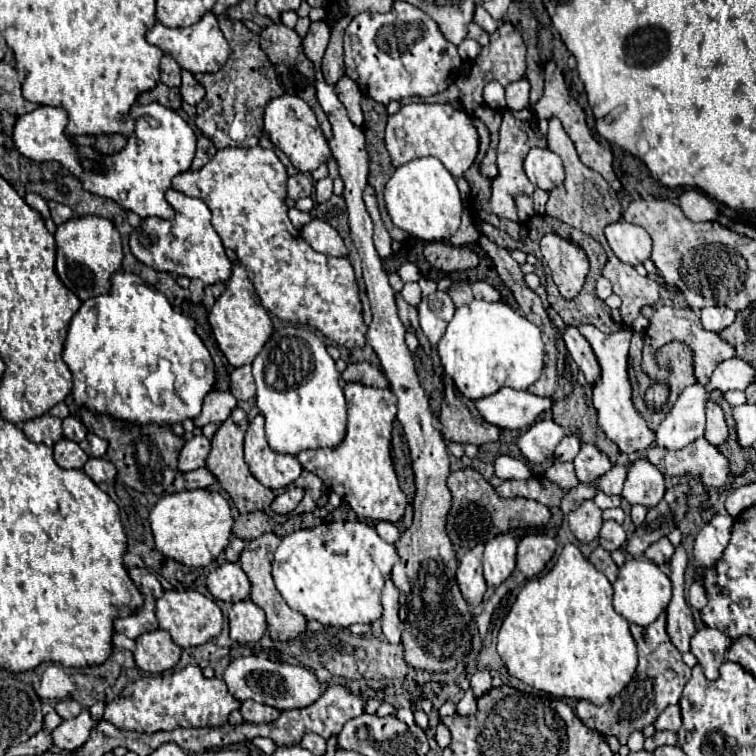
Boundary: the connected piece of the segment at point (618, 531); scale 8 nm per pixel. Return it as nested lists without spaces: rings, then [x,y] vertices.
[[[606,520],[602,524],[602,530],[600,530],[600,546],[608,552],[616,550],[616,548],[622,548],[622,544],[626,542],[626,532],[624,528],[614,522],[614,520]]]

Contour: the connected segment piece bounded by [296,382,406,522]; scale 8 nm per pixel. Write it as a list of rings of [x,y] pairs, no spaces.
[[[346,382],[344,396],[348,402],[348,430],[342,444],[336,448],[302,450],[296,458],[306,470],[318,474],[328,490],[342,496],[342,500],[346,500],[358,516],[398,522],[404,516],[406,496],[398,486],[390,456],[390,432],[396,418],[396,394],[390,388],[382,390],[364,386],[360,382]]]

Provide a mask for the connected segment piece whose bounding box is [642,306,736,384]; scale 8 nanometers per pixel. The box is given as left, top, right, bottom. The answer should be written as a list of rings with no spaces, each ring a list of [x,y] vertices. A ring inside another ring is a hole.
[[[658,306],[658,308],[646,308],[642,310],[642,314],[646,318],[650,318],[650,326],[646,328],[644,332],[644,352],[642,352],[642,368],[648,376],[656,378],[658,382],[664,382],[668,378],[668,370],[662,368],[658,362],[656,362],[656,350],[662,348],[664,344],[668,342],[684,342],[688,344],[692,350],[694,350],[694,360],[696,360],[696,380],[700,384],[706,384],[714,372],[714,368],[732,358],[736,354],[734,346],[730,346],[726,340],[722,340],[716,332],[708,332],[702,328],[700,324],[700,318],[692,312],[692,308],[674,308],[674,306]]]

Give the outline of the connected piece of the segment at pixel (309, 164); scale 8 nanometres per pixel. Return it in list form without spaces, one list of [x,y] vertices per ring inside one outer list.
[[[284,94],[280,98],[270,100],[266,106],[266,112],[264,112],[264,130],[270,134],[270,140],[274,142],[274,146],[280,152],[284,152],[300,172],[314,172],[320,164],[328,162],[328,158],[332,156],[328,142],[322,136],[316,114],[298,96]]]

